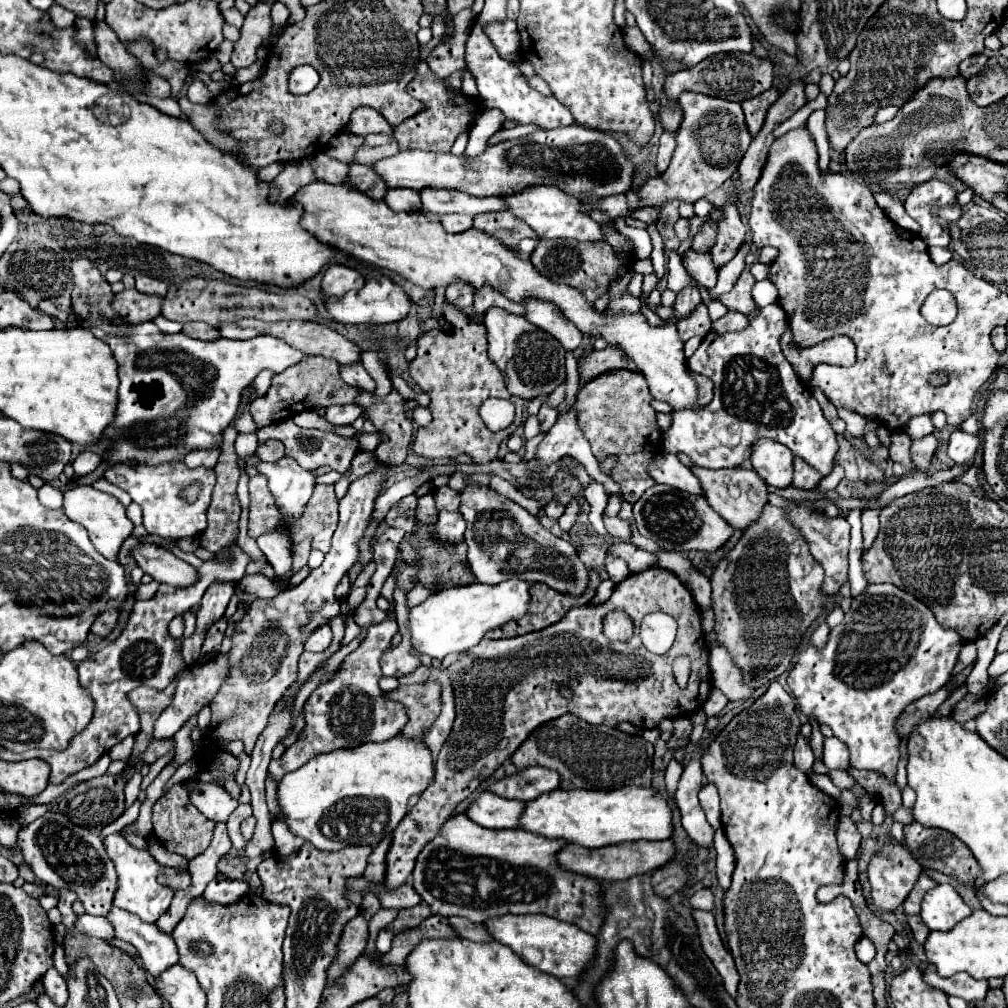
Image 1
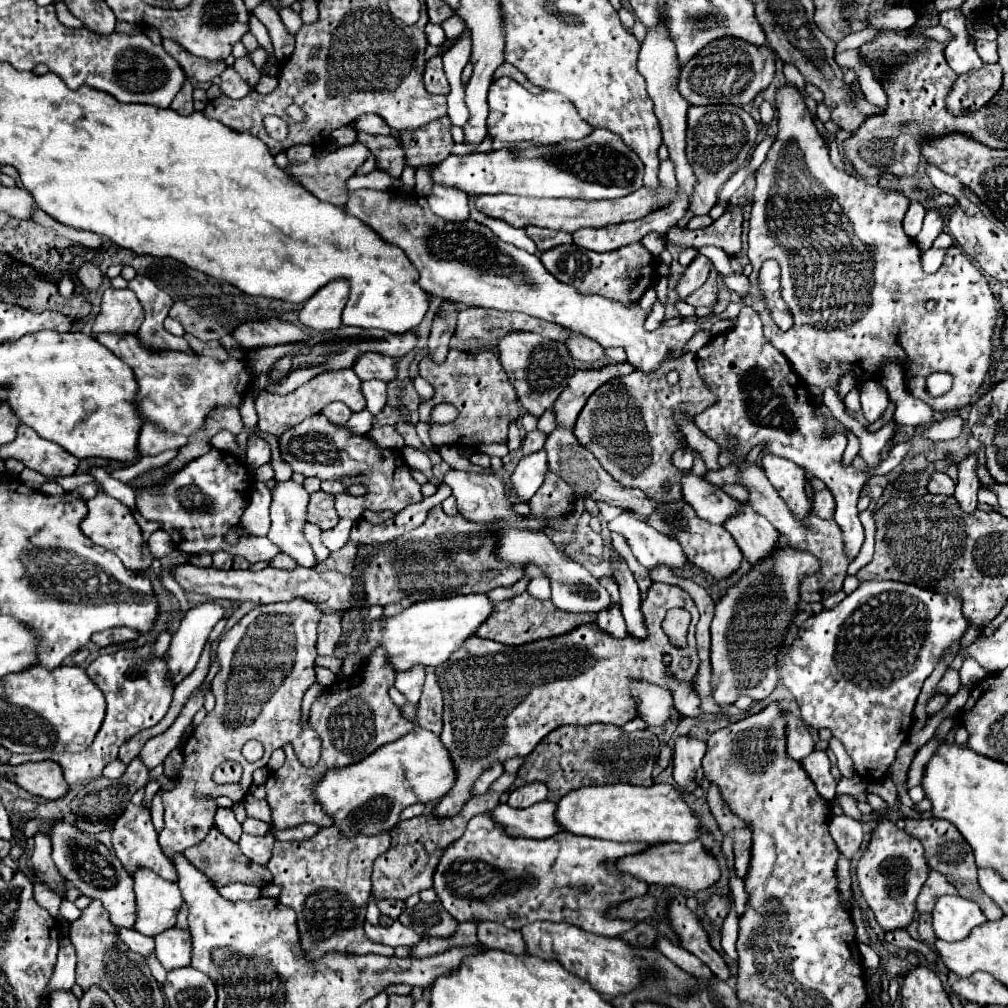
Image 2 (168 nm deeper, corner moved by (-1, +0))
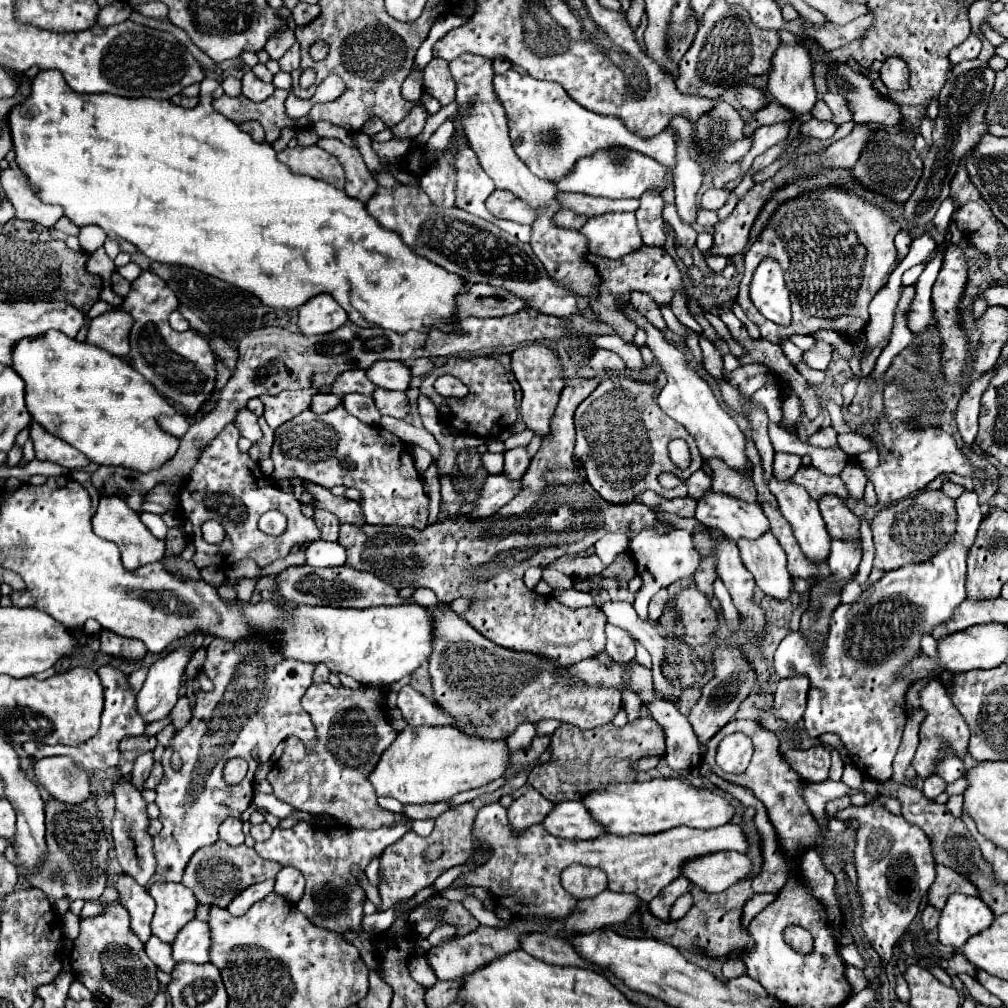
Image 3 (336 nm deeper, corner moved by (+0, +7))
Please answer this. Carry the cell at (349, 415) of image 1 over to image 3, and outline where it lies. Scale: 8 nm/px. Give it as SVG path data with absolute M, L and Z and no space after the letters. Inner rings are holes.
M317 393L313 397L313 401L311 401L311 411L321 415L325 411L331 411L337 405L341 405L341 399L337 395L321 395L321 393Z

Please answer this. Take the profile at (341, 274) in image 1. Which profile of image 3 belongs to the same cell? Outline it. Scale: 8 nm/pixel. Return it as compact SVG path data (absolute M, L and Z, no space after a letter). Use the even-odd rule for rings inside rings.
M317 295L299 307L299 329L305 337L327 335L345 323L345 309L341 309L331 295Z

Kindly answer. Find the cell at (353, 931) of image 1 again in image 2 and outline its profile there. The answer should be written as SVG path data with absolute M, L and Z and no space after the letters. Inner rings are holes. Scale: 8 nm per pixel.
M398 920L392 924L392 926L372 926L372 924L364 924L364 930L366 930L366 936L372 940L372 942L380 942L380 944L388 944L388 946L414 946L420 936L410 930L408 926L400 924Z

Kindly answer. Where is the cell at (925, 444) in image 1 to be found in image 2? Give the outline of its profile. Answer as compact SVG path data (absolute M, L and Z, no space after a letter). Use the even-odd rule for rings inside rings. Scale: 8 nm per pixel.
M932 472L932 474L928 474L928 492L952 496L954 494L954 480L948 474Z

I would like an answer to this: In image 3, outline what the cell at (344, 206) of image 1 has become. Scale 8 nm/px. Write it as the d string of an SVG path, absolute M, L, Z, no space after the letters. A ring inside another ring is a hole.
M399 185L397 189L379 187L377 195L367 201L367 211L379 219L383 227L401 235L401 239L425 259L439 263L451 273L461 275L467 283L487 283L493 287L505 287L515 295L529 301L533 309L545 315L555 317L573 317L577 315L577 299L565 287L559 287L533 255L529 243L521 243L513 235L501 231L493 223L469 215L457 207L441 209L429 203L429 197L421 187Z

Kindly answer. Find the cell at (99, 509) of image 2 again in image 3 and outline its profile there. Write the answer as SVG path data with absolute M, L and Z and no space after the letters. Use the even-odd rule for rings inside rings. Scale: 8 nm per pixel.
M101 499L99 501L99 509L97 515L93 517L93 531L103 537L109 539L113 543L117 543L119 551L121 551L121 559L123 565L133 571L137 567L143 567L147 563L155 563L163 559L165 553L165 541L157 539L151 535L151 531L141 523L139 515L135 511L129 511L129 505L123 499Z

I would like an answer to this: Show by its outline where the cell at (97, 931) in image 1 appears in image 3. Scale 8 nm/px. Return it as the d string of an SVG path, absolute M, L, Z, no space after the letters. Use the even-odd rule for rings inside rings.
M155 935L149 939L149 943L145 943L145 951L147 951L147 955L149 955L149 959L159 967L159 969L163 969L165 973L171 973L173 971L173 967L177 965L175 961L173 961L173 957L171 957L171 945L167 945L167 943L161 943Z

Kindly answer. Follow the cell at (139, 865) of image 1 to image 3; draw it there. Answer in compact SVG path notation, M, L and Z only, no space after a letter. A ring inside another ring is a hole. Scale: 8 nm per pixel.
M157 883L151 887L157 911L151 923L153 935L163 943L173 943L177 933L195 917L197 899L193 891L181 883Z

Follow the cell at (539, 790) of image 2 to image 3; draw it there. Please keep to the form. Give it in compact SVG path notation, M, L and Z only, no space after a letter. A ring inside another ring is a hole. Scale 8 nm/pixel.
M529 789L525 795L515 799L507 811L509 823L513 827L511 831L517 835L525 833L531 825L541 823L549 815L551 809L553 809L551 801L547 801L539 791Z

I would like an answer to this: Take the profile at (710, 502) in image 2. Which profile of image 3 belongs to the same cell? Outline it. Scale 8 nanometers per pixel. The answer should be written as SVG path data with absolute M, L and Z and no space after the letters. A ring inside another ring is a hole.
M709 491L697 501L697 515L705 527L717 527L733 541L757 539L765 535L771 525L759 503L745 503L729 495Z

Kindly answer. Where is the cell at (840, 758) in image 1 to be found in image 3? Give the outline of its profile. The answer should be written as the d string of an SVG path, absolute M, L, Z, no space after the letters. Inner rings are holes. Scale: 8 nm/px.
M847 763L841 781L843 781L849 789L859 791L859 789L861 789L861 783L863 783L863 775L861 775L861 771L857 771L857 767L853 767L853 763Z

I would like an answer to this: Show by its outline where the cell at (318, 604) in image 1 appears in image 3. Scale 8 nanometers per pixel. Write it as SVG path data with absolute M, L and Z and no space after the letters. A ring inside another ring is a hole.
M259 635L249 639L249 643L237 643L237 645L225 643L225 639L213 639L213 643L207 647L207 659L203 665L203 673L213 681L213 691L207 691L207 693L197 691L191 721L181 731L175 731L175 735L173 735L171 743L165 747L165 755L161 759L165 775L155 789L157 791L155 803L161 811L159 819L163 823L163 829L159 835L153 837L153 855L157 859L157 871L145 885L147 891L153 883L159 883L159 881L161 883L171 883L171 881L181 883L183 871L185 871L191 855L199 847L213 845L219 839L217 837L219 825L227 817L241 819L241 813L253 801L253 793L255 793L253 775L257 771L257 765L269 761L275 747L281 741L285 741L289 735L295 735L305 745L315 743L315 727L309 719L309 713L303 711L303 707L301 707L301 697L307 691L307 687L313 683L311 677L313 677L315 665L277 659L277 655L273 655L273 647L275 645L271 645L267 639L263 639ZM173 751L177 751L183 759L183 767L179 771L173 771L173 767L171 767ZM253 751L259 753L259 759L253 757ZM233 757L243 757L245 761L249 761L249 771L247 771L245 779L237 785L229 785L223 781L223 767Z

